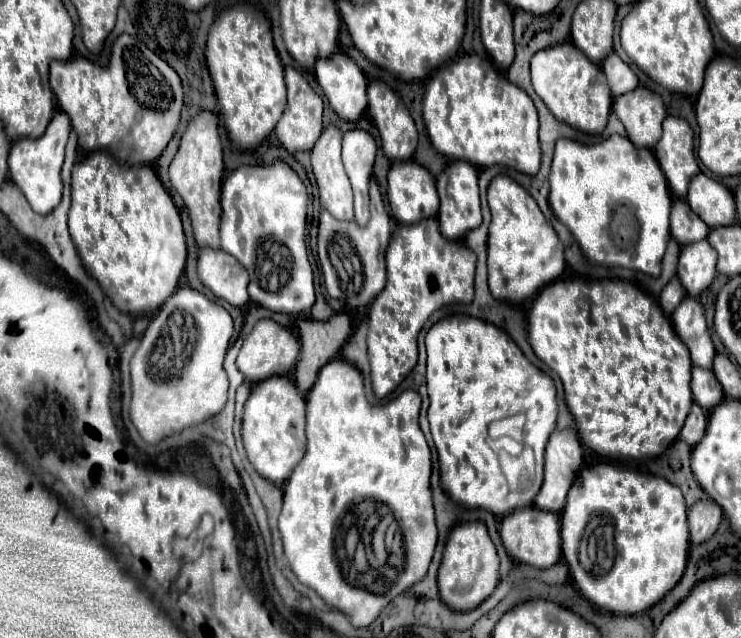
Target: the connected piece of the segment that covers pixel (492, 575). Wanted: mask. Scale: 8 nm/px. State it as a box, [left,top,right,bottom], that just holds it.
[437,523,499,613]

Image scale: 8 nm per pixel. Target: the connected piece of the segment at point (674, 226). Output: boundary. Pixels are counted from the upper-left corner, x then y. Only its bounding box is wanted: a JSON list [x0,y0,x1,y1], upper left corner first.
[671,199,709,247]

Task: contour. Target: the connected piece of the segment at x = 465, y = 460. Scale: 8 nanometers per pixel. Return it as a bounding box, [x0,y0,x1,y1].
[425,315,557,517]

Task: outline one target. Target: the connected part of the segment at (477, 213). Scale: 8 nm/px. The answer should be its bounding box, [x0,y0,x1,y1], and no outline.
[437,161,483,241]

